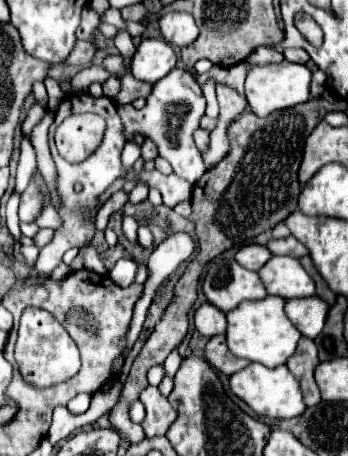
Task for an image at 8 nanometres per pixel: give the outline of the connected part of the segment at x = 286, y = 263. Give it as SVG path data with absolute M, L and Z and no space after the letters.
M271 256L257 274L261 276L261 282L265 284L265 290L269 294L281 296L285 300L315 294L315 284L311 276L293 256Z

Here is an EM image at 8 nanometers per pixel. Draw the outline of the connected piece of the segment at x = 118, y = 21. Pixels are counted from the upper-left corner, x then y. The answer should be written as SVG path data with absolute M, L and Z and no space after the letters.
M109 8L103 16L101 16L101 20L103 22L107 22L107 24L113 24L113 26L117 26L119 30L125 30L125 24L123 24L123 18L121 18L121 14L119 14L119 10L113 10L113 8Z

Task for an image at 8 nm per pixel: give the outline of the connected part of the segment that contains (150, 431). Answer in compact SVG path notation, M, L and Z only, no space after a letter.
M147 386L139 400L143 402L147 416L143 420L143 430L145 434L151 436L163 436L169 428L169 424L173 424L173 420L177 418L177 412L171 408L169 400L157 390L157 386Z

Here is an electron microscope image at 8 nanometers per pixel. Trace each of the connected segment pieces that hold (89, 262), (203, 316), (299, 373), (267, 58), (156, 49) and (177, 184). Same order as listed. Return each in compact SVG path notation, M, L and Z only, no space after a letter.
M85 244L83 248L85 248L85 268L93 270L97 274L107 274L107 270L105 270L105 266L103 266L97 250L91 244Z
M205 302L195 312L195 328L199 330L199 334L203 334L207 338L225 334L225 328L227 328L225 314L221 310L217 310L215 306L211 306L209 302Z
M303 336L301 342L297 344L295 354L289 358L287 366L289 366L289 372L299 380L299 386L301 386L307 406L317 406L321 402L321 394L319 394L319 388L313 378L313 370L317 364L319 364L317 346L313 340Z
M257 48L249 58L247 58L247 68L253 68L255 64L269 64L269 62L281 62L283 54L277 54L269 48Z
M147 38L137 46L131 58L131 74L141 82L155 84L175 68L175 62L177 56L167 42Z
M143 170L139 174L139 182L147 182L151 188L157 188L163 194L163 204L165 206L175 206L177 202L189 200L191 198L191 184L185 182L183 178L177 178L177 174L161 174L157 170Z

